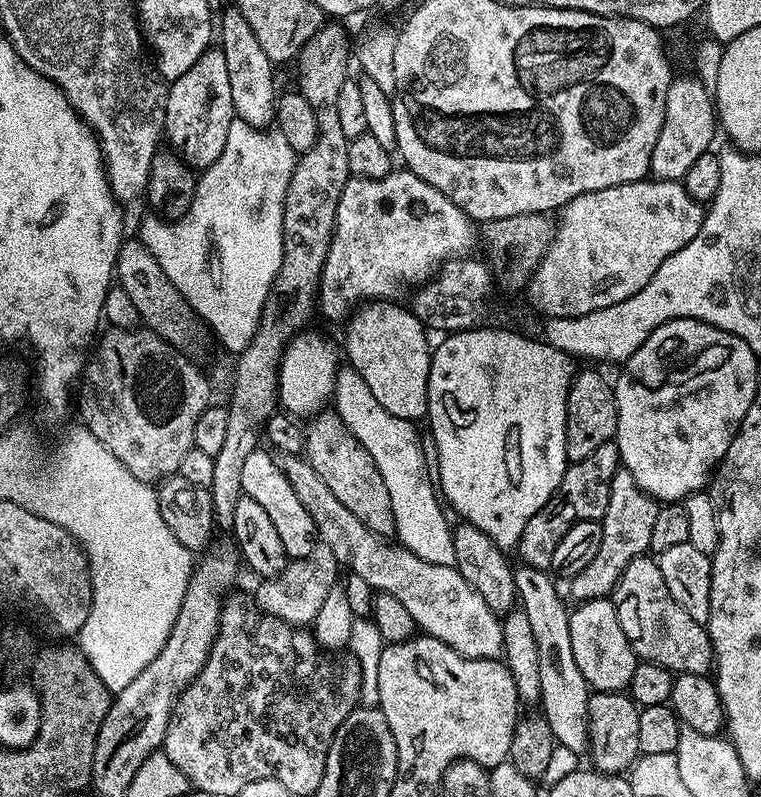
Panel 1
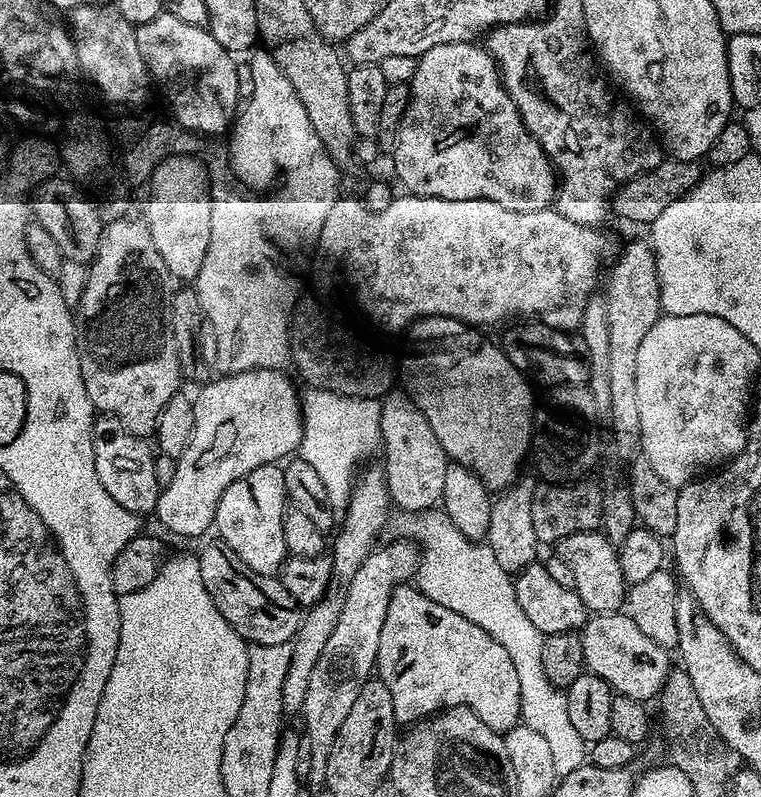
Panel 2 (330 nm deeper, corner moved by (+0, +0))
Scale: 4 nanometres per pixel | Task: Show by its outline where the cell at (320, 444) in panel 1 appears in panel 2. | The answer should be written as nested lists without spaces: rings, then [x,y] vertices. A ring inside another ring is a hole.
[[[411,583],[400,584],[390,598],[390,606],[386,606],[386,622],[382,622],[382,638],[378,638],[375,671],[378,673],[380,681],[386,686],[386,690],[390,690],[397,725],[411,726],[417,720],[436,715],[443,708],[469,708],[474,710],[474,714],[478,714],[478,718],[482,718],[482,722],[486,722],[486,726],[490,726],[490,730],[501,734],[510,731],[521,723],[522,686],[518,686],[518,670],[514,670],[514,661],[511,660],[510,654],[506,654],[505,648],[500,643],[494,642],[494,638],[490,638],[490,634],[486,634],[486,630],[482,630],[482,626],[474,626],[474,622],[470,622],[470,618],[462,618],[462,614],[454,614],[454,610],[446,610],[446,606],[438,606],[438,602],[426,598],[426,594],[422,594],[419,588]]]

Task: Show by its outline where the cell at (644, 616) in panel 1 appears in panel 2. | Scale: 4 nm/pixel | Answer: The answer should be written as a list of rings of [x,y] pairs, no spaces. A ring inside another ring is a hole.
[[[603,531],[579,532],[562,538],[554,545],[554,555],[562,558],[574,574],[574,588],[589,613],[618,612],[626,604],[626,585],[622,578],[620,553]]]

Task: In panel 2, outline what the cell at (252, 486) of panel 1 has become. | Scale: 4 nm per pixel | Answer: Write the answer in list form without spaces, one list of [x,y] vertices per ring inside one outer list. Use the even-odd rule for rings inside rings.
[[[279,463],[258,466],[258,470],[250,470],[238,482],[230,482],[218,498],[218,510],[214,532],[217,532],[219,543],[230,546],[250,570],[258,570],[258,574],[276,576],[289,559],[286,550],[286,538],[282,534],[282,518],[286,511],[284,494],[284,470]]]

